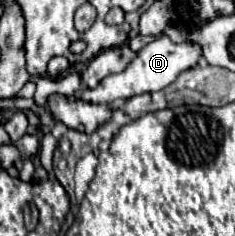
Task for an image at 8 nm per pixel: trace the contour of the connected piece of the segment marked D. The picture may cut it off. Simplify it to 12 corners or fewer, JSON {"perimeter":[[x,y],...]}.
{"perimeter":[[163,33],[81,99],[113,103],[161,91],[193,67],[197,43]]}

